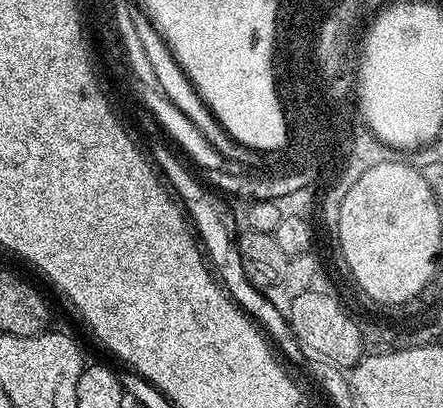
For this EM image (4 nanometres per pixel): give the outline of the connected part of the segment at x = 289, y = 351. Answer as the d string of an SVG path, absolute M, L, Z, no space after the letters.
M171 147L165 151L160 150L150 163L152 167L156 169L156 174L159 176L161 184L163 184L182 205L183 211L186 213L187 219L190 221L191 227L194 229L195 235L202 245L202 251L206 257L207 263L210 265L211 271L214 273L217 281L222 285L224 291L231 296L237 308L251 317L251 319L263 329L267 339L271 341L277 349L280 347L281 353L279 352L279 355L281 357L284 355L285 358L283 357L283 359L287 361L289 365L296 364L299 360L303 361L305 359L304 351L300 349L300 344L296 340L294 330L288 325L287 315L285 315L281 309L279 312L279 310L264 297L267 295L250 282L250 278L242 266L240 246L237 237L234 235L234 232L232 236L231 230L228 229L228 224L224 221L224 216L220 213L219 206L216 205L214 198L216 196L213 195L197 177L196 181L195 178L180 165L180 160L175 156L175 153L176 152L173 151Z

